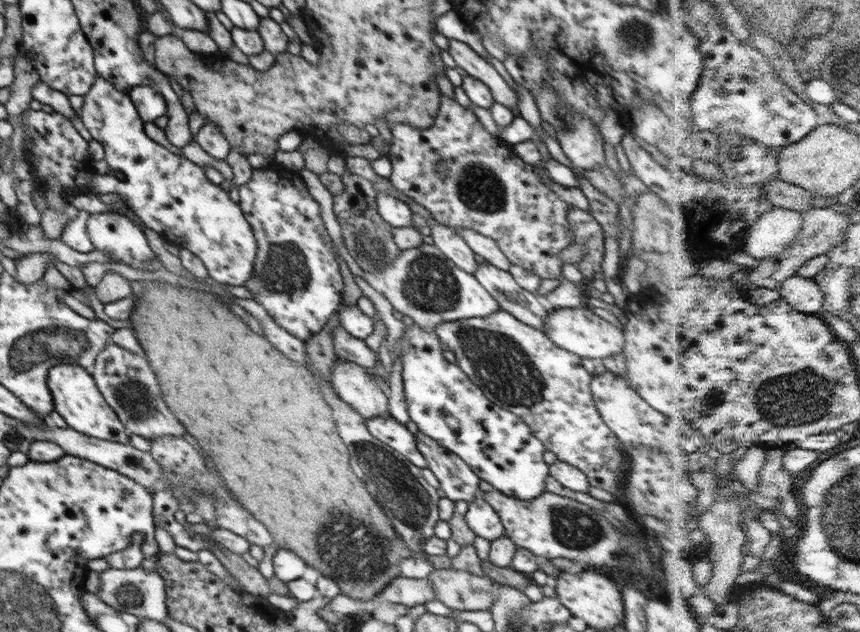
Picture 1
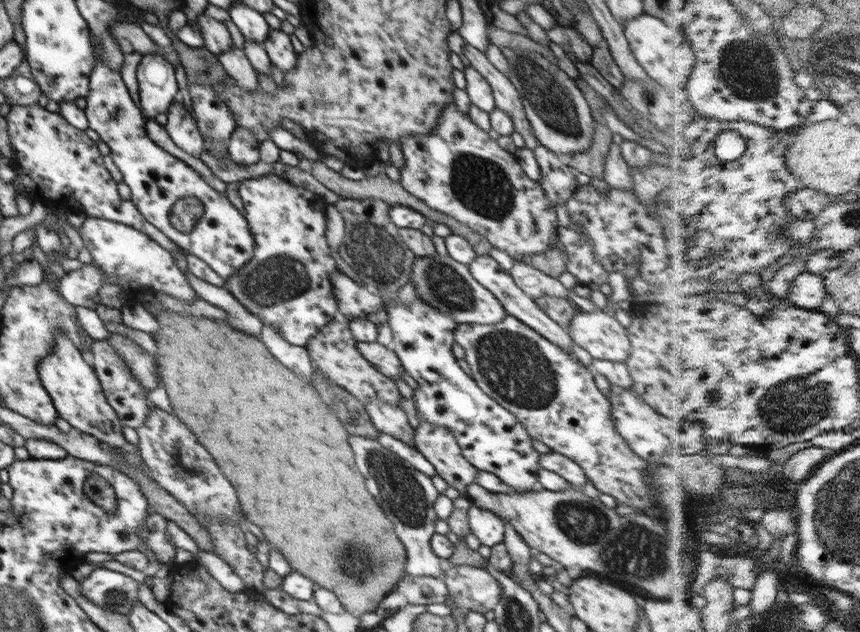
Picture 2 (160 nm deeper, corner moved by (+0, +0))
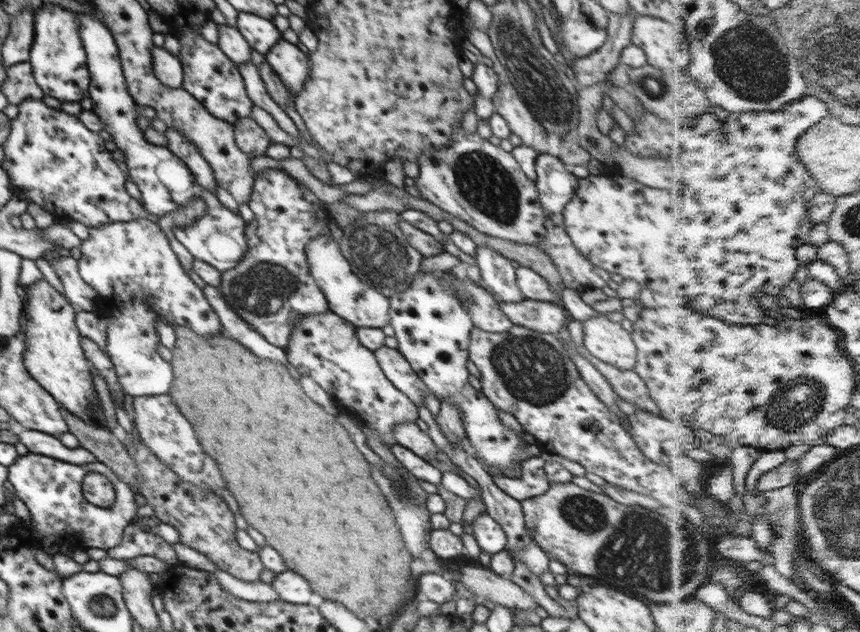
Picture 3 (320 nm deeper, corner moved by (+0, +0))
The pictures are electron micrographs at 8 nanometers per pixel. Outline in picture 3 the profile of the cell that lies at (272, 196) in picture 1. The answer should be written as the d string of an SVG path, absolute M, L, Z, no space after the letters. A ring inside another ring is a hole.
M266 169L254 178L248 206L255 218L246 224L248 252L236 269L221 273L220 292L233 308L270 344L285 348L295 324L308 313L330 311L308 269L306 245L320 235L330 235L328 205L306 186L296 184L282 169Z

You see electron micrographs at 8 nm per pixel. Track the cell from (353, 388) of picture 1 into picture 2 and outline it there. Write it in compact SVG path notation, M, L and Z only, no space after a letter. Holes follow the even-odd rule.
M372 399L363 403L379 432L391 434L408 446L414 446L415 429L410 427L406 413L401 407L382 403L382 401L372 401Z

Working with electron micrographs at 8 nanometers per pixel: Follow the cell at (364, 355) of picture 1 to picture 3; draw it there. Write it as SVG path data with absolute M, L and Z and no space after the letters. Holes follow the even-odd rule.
M386 345L381 346L373 353L386 378L400 392L403 392L414 405L417 407L426 406L424 397L431 394L431 390L418 374L414 372L414 369L402 356L402 353L397 348L388 348Z

